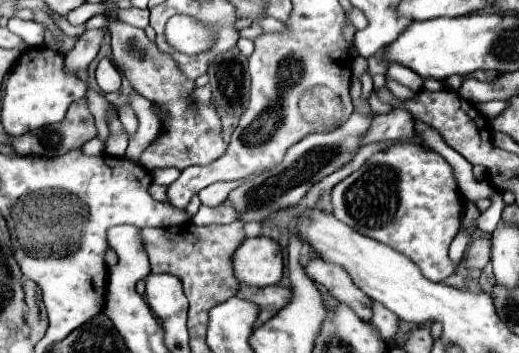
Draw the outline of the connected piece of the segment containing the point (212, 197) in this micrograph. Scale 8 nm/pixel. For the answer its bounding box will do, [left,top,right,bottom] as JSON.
[199,179,247,205]

